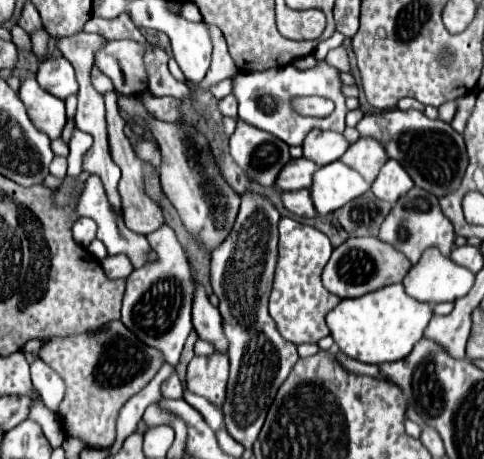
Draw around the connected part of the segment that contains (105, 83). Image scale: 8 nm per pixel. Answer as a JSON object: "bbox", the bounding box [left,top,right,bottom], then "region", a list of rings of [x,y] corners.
{"bbox":[91,65,113,93],"region":[[[93,65],[93,69],[91,69],[91,83],[93,83],[93,87],[95,87],[99,93],[103,93],[103,91],[113,91],[111,79],[109,79],[107,75],[103,75],[97,65]]]}

